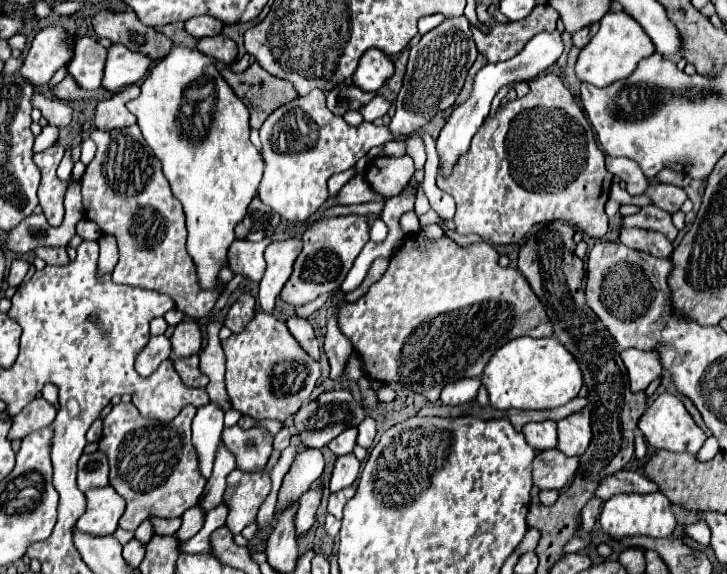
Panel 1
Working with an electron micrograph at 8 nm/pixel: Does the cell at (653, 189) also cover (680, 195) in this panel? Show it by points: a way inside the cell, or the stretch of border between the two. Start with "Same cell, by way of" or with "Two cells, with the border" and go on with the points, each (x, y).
Same cell, by way of (665, 193)

